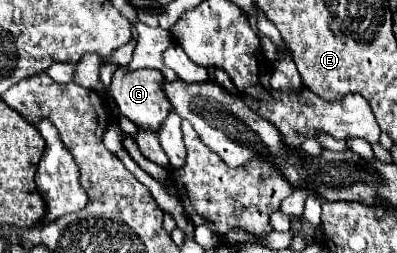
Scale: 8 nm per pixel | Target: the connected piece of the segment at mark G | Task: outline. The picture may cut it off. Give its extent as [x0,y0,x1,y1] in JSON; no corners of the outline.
[110,67,172,131]

